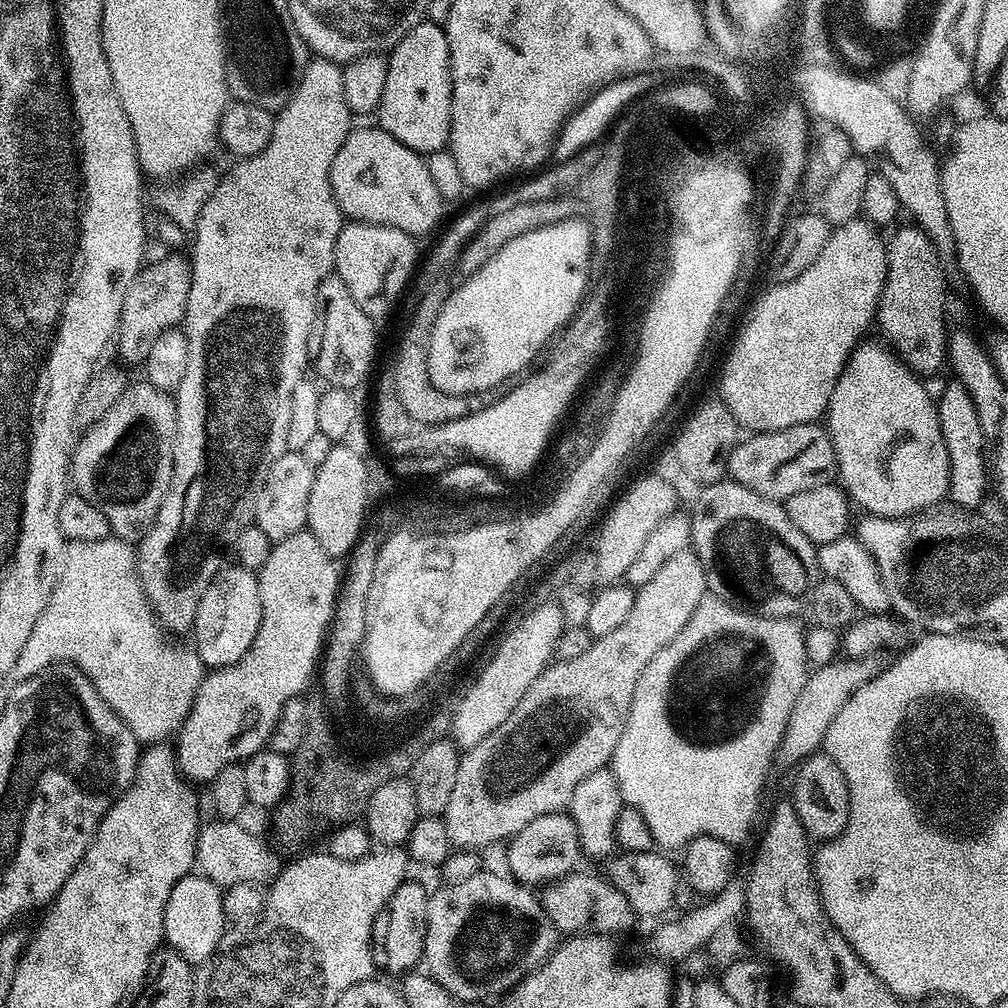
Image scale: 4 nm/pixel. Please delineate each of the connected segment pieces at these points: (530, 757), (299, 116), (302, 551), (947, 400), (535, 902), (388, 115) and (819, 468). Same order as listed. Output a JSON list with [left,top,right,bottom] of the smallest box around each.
[[442,550,708,845],[135,59,354,633],[180,530,342,782],[936,382,990,510],[423,870,558,1002],[378,23,452,154],[727,423,837,502]]

